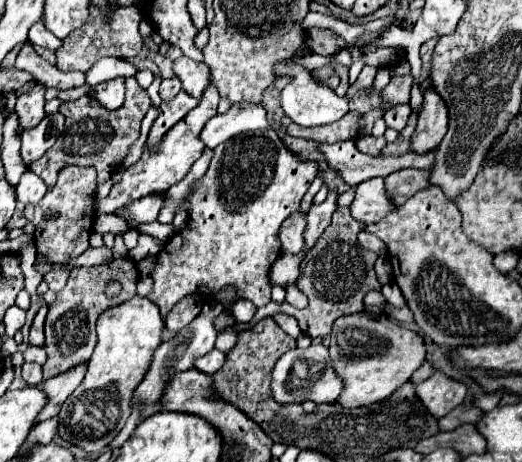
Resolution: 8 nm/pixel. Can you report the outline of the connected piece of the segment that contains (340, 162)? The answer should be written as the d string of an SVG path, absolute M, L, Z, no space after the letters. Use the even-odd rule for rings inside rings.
M341 141L333 145L319 145L317 147L323 153L323 159L329 163L329 167L347 183L357 185L365 179L373 177L387 177L389 173L415 167L415 169L431 169L435 151L417 155L413 151L401 155L401 157L371 157L365 153L359 153L353 141Z

